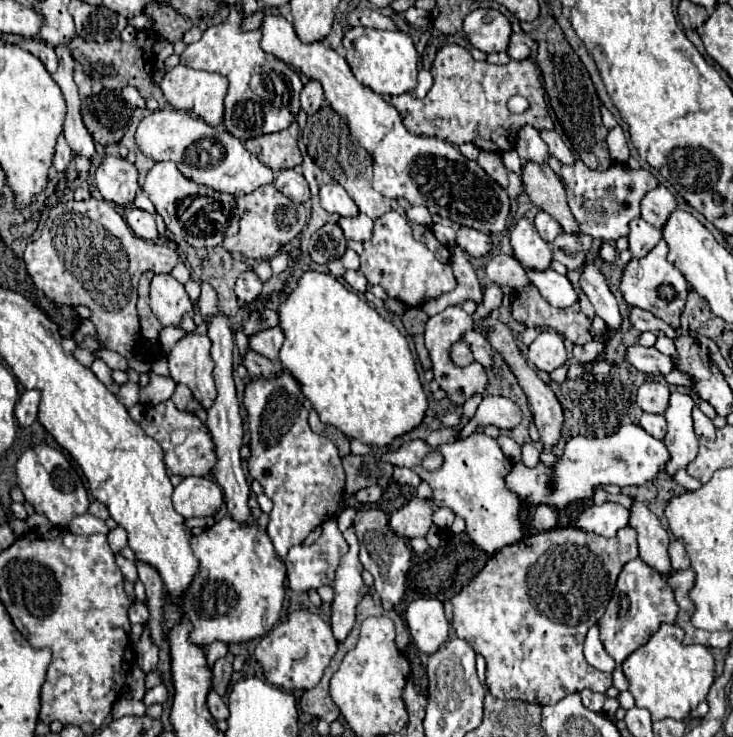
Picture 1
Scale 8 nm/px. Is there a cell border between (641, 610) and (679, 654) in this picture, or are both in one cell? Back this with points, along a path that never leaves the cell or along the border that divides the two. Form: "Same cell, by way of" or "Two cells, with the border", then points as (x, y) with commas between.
Two cells, with the border (620, 666), (633, 651), (645, 645), (651, 638), (651, 635), (663, 623), (676, 624)

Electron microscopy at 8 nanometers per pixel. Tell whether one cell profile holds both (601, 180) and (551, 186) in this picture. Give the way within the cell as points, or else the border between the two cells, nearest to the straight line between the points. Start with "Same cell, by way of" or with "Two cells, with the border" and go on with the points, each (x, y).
Two cells, with the border (548, 164), (563, 182), (569, 207), (577, 223), (580, 225), (579, 233)

